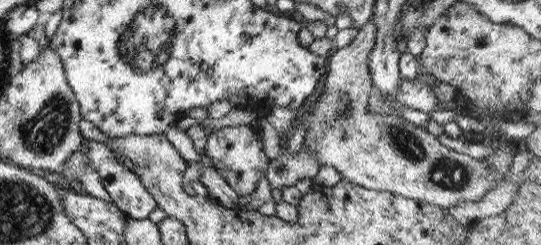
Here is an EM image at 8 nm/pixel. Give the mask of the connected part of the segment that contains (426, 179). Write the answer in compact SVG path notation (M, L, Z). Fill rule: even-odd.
M370 18L357 29L355 39L348 46L327 57L321 94L304 122L302 146L309 155L321 167L335 169L342 180L442 209L455 203L475 202L497 182L505 180L505 176L494 174L487 163L449 150L426 129L403 120L400 115L376 115L367 111L367 94L373 90L367 62L374 40L375 23ZM344 102L348 109L338 113Z

